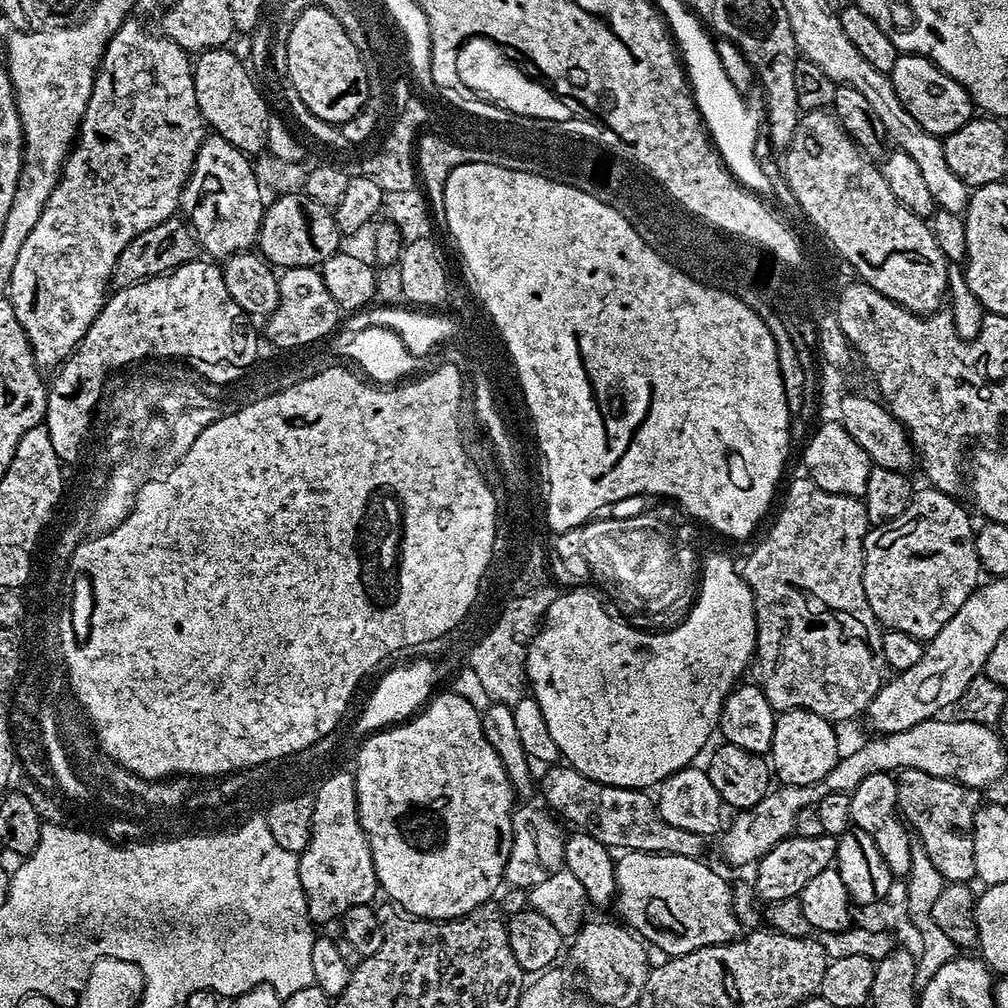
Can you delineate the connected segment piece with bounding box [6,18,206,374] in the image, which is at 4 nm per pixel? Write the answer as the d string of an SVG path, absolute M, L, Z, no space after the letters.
M136 18L125 20L122 27L110 38L108 49L105 50L104 57L100 59L100 69L96 72L94 90L90 94L86 114L80 123L78 139L72 151L68 153L68 159L64 162L64 171L59 182L54 186L38 222L34 222L34 230L30 230L26 242L22 242L22 250L18 250L18 259L14 262L14 274L10 274L8 283L7 299L12 301L14 314L18 318L18 326L26 330L26 338L32 347L36 368L42 374L55 373L80 344L80 339L84 337L86 330L90 330L94 318L98 318L98 314L104 308L114 262L118 262L118 254L122 254L122 250L126 250L129 242L138 238L142 230L150 230L150 226L158 226L158 222L166 222L177 215L180 208L180 196L184 192L184 185L188 183L188 176L192 173L200 144L206 135L204 118L200 115L198 98L194 94L193 71L193 61L185 49L179 48L173 40L163 34L155 36L154 33L147 32Z

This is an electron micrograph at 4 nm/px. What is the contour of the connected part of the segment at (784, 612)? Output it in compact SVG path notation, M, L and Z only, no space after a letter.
M807 478L796 480L788 488L784 496L784 505L772 524L772 529L764 536L764 541L753 550L742 564L742 575L748 588L752 591L752 605L756 608L756 651L754 653L755 679L760 689L766 694L770 706L777 713L789 712L795 708L801 708L807 712L818 714L822 718L839 722L839 720L852 720L856 715L867 713L874 694L878 694L881 684L885 683L886 665L882 658L882 638L884 632L882 625L877 620L874 610L870 610L870 602L866 598L864 589L864 539L870 525L868 515L864 509L863 499L854 496L843 496L842 494L830 494L822 490L814 481Z

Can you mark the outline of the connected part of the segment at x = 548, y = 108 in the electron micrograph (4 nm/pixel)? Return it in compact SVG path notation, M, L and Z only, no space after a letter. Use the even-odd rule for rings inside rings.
M460 42L458 46L440 46L440 52L454 52L454 70L458 76L458 84L462 84L462 90L470 90L482 100L502 108L508 109L516 115L533 116L538 119L578 120L578 114L570 115L570 110L564 102L556 102L550 94L546 94L536 84L528 82L524 76L520 76L514 68L502 66L500 56L496 50L492 50L486 42Z

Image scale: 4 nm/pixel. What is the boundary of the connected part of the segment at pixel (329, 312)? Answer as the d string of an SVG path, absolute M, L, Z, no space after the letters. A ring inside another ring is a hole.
M285 268L279 273L279 282L280 304L266 320L268 332L278 347L304 350L335 328L337 331L342 320L340 305L334 302L330 290L326 290L326 282L316 268Z

